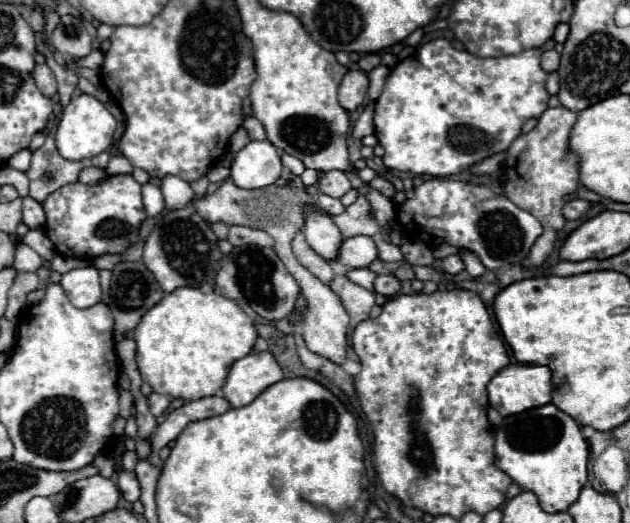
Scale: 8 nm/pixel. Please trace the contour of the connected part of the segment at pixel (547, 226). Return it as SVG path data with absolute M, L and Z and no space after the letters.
M556 107L562 111L544 111L542 117L538 119L538 125L520 135L512 147L508 151L518 151L516 159L514 159L514 173L516 177L512 177L512 181L507 178L506 182L506 165L504 165L504 195L518 207L522 207L524 211L530 211L544 227L542 235L536 239L536 243L532 245L528 257L522 261L524 269L532 269L532 267L542 267L544 261L548 259L548 255L552 253L560 231L566 225L566 219L562 215L562 207L564 207L564 197L572 195L578 189L580 183L580 157L570 149L568 139L570 139L570 131L572 125L576 123L576 113L566 109L566 107Z

